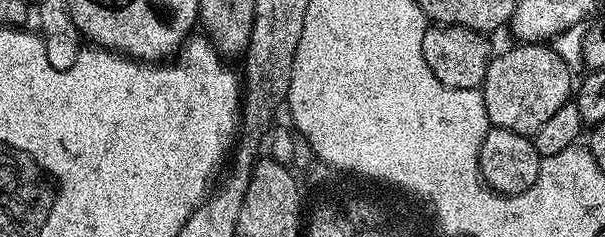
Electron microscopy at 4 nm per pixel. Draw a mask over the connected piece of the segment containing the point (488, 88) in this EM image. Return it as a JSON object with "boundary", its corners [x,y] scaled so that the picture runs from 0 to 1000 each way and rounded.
{"boundary":[[[856,177],[851,190],[851,203],[825,236],[821,224],[812,249],[793,384],[815,536],[881,578],[883,557],[893,549],[893,532],[899,532],[899,515],[906,515],[906,498],[912,498],[912,481],[944,418],[945,287],[914,198],[901,181]]]}

